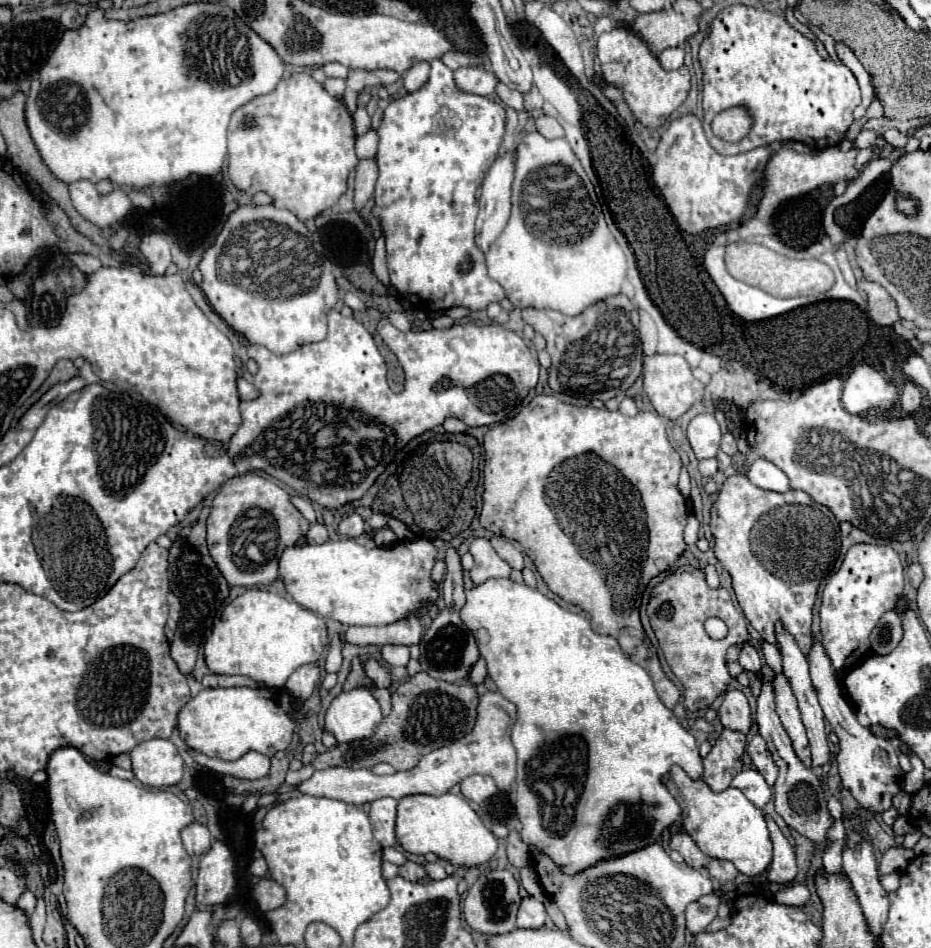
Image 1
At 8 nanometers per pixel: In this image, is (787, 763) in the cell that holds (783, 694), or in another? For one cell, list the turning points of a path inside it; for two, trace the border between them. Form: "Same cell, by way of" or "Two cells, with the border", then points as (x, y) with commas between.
Two cells, with the border (771, 681), (771, 685), (774, 687), (776, 712), (782, 721), (782, 726), (790, 737), (796, 756), (800, 758), (804, 766), (811, 768)

